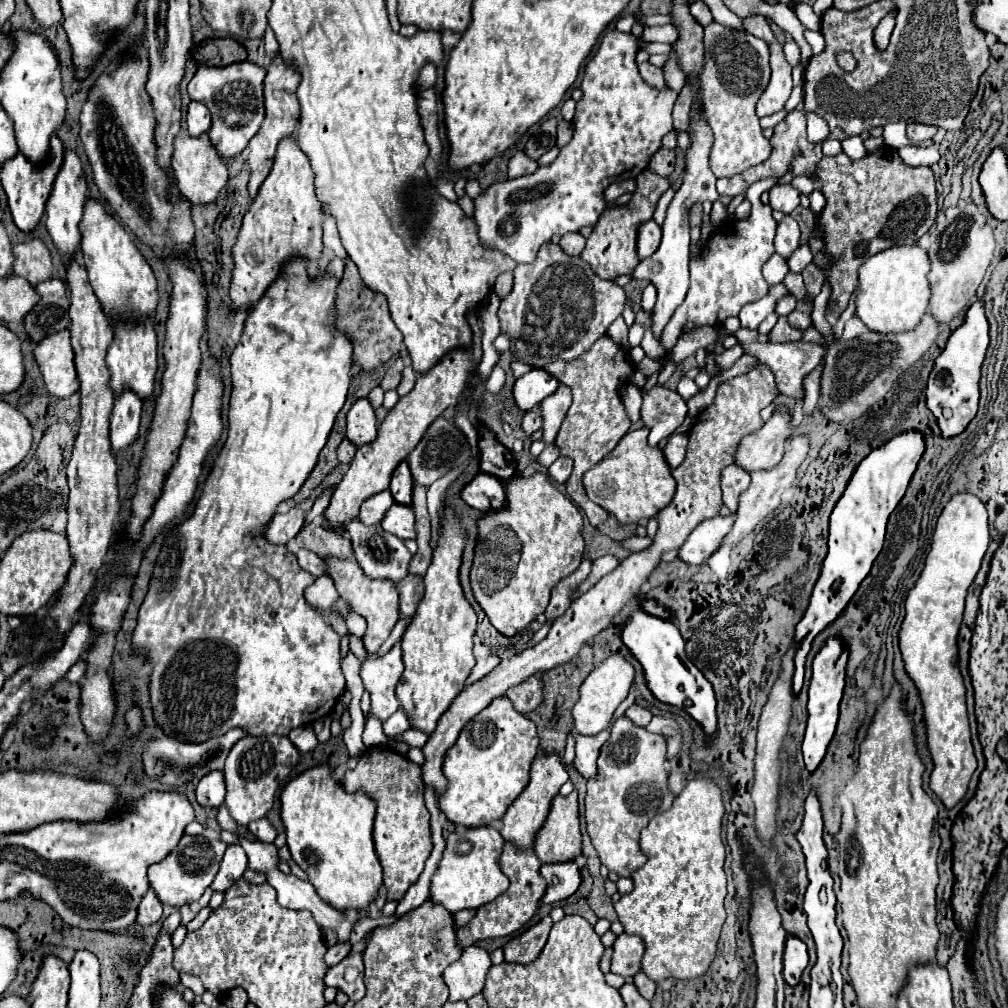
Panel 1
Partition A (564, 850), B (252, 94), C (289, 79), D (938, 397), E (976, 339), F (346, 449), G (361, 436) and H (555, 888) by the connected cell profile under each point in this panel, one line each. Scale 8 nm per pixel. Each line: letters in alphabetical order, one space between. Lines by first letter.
A
B
C
D E
F
G
H

